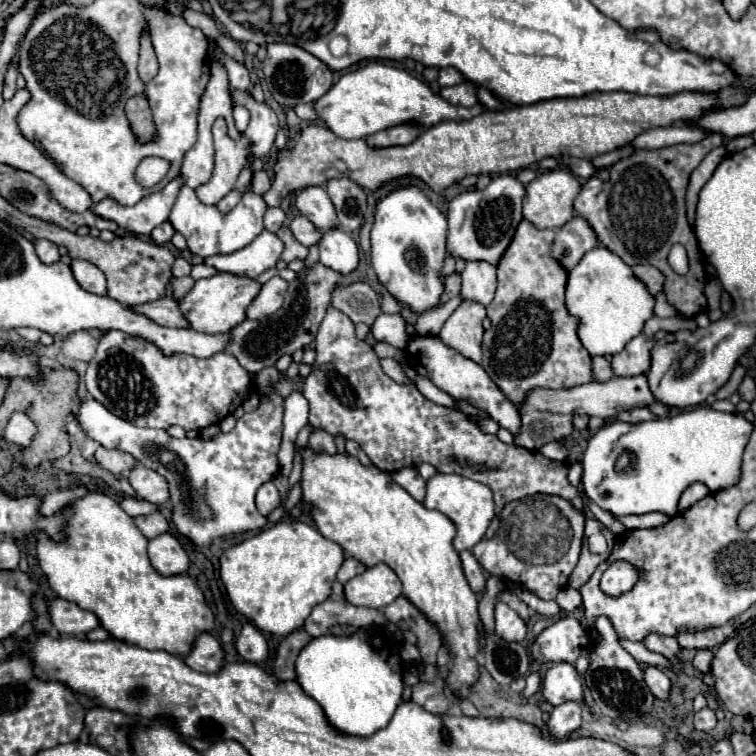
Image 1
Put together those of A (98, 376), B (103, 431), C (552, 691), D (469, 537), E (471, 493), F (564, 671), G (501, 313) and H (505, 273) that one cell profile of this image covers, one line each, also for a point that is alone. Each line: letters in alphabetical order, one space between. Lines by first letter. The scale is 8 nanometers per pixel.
A
B
C F
D E
G H

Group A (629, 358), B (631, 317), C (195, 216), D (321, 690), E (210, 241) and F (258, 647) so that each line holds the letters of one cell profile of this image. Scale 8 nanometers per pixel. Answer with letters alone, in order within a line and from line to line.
A
B
C E
D
F

